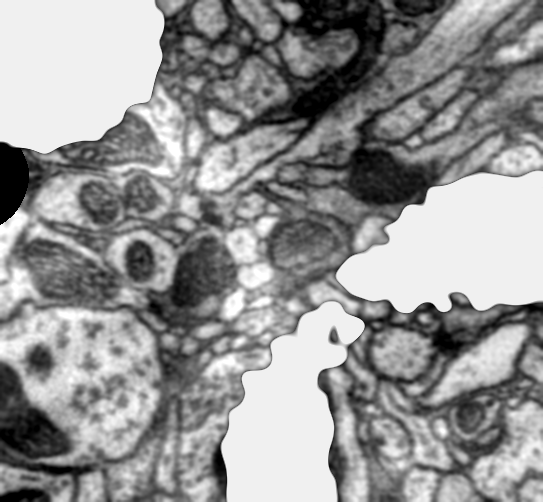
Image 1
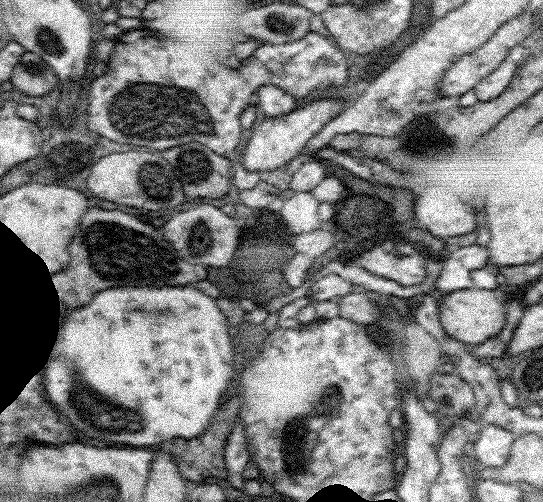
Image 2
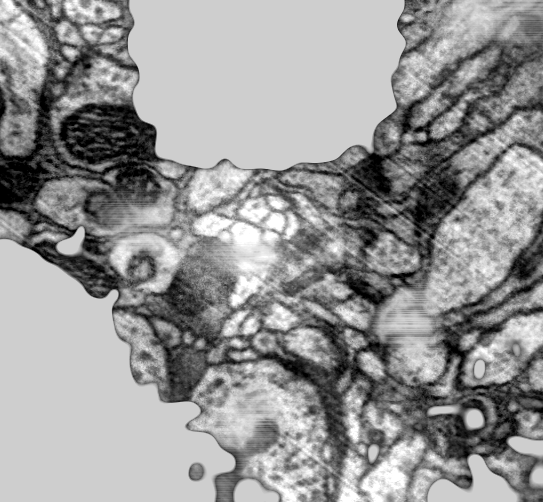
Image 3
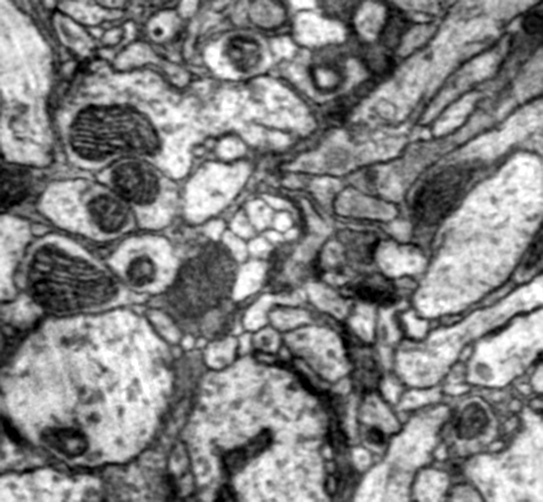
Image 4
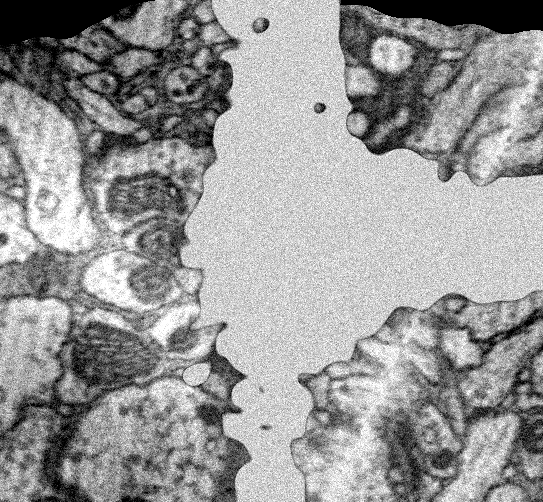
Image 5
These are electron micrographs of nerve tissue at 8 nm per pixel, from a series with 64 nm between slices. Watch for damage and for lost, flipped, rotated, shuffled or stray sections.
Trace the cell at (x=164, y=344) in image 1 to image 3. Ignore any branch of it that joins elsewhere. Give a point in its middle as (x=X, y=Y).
(x=171, y=334)

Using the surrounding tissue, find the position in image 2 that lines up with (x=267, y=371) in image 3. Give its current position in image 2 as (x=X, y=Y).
(x=331, y=339)

